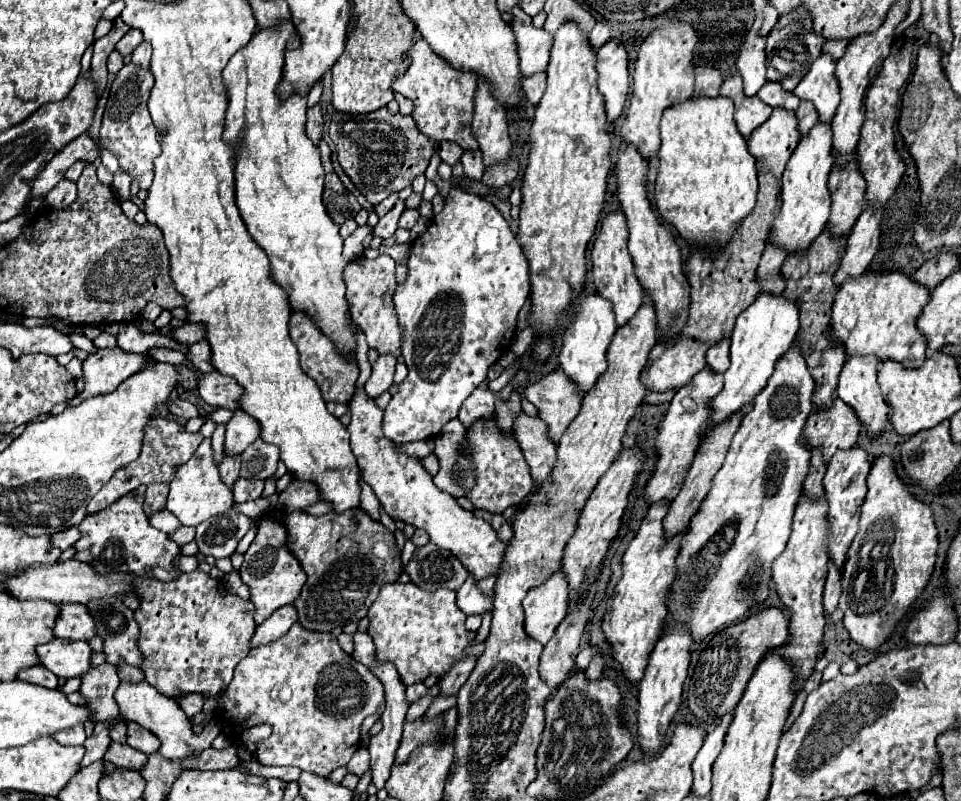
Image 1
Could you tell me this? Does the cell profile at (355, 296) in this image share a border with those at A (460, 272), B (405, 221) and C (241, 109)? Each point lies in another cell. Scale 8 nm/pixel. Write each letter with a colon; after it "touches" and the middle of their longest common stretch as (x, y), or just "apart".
A: touches (398, 320)
B: apart
C: touches (345, 290)

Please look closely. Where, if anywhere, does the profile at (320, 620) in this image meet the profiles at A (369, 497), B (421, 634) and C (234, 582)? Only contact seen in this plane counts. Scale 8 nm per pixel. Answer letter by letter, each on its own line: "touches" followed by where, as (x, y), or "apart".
A: touches (369, 515)
B: touches (378, 594)
C: apart

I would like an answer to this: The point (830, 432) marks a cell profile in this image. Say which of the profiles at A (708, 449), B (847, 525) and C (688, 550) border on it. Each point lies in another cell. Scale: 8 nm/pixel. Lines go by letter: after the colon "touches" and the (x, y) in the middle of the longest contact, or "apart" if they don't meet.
A: apart
B: touches (840, 449)
C: touches (805, 430)

